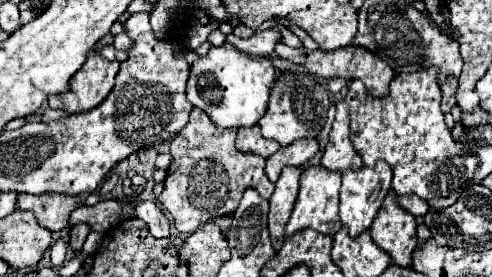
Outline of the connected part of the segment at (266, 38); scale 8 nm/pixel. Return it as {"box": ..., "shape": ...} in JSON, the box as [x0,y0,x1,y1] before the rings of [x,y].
{"box":[226,27,282,55],"shape":[[[276,27],[258,31],[250,39],[240,39],[232,33],[226,35],[228,43],[232,43],[234,47],[238,47],[240,51],[244,51],[248,55],[270,55],[270,53],[274,53],[274,47],[276,47],[276,43],[280,43],[280,39],[282,39],[282,35]]]}

